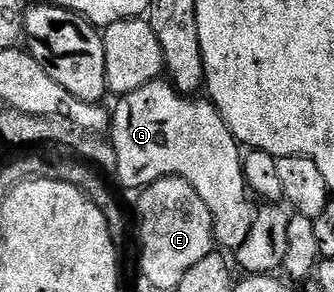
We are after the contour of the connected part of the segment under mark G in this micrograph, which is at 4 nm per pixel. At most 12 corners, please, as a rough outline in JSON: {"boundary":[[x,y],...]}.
{"boundary":[[162,79],[112,105],[113,172],[200,195],[215,242],[252,231],[244,153],[209,100]]}

